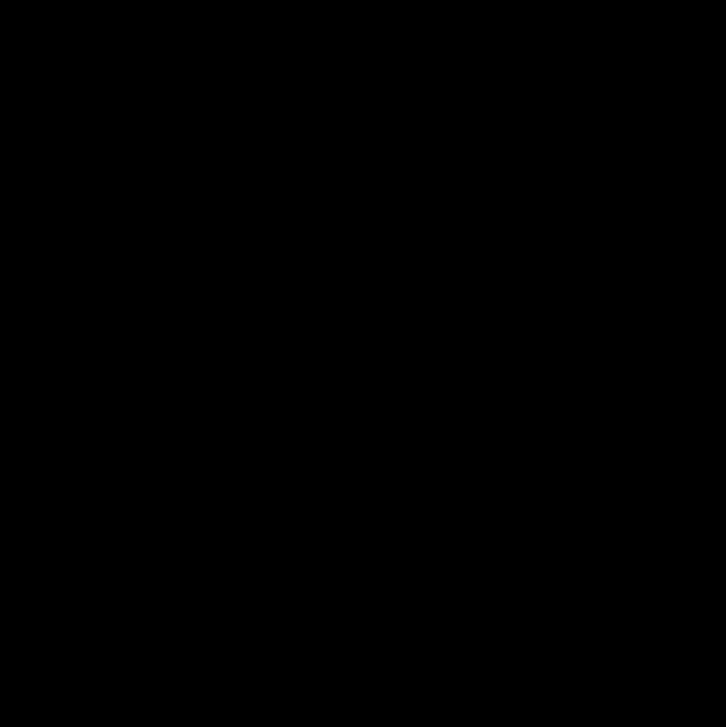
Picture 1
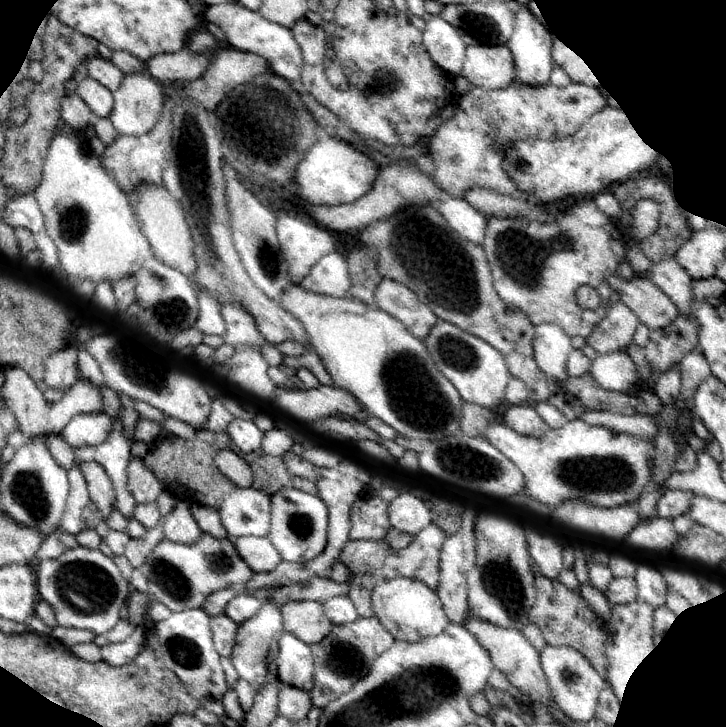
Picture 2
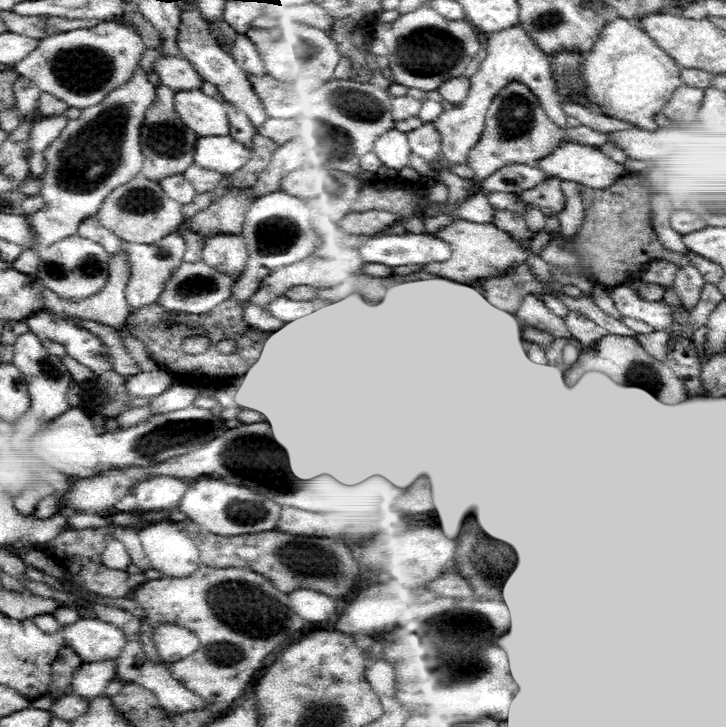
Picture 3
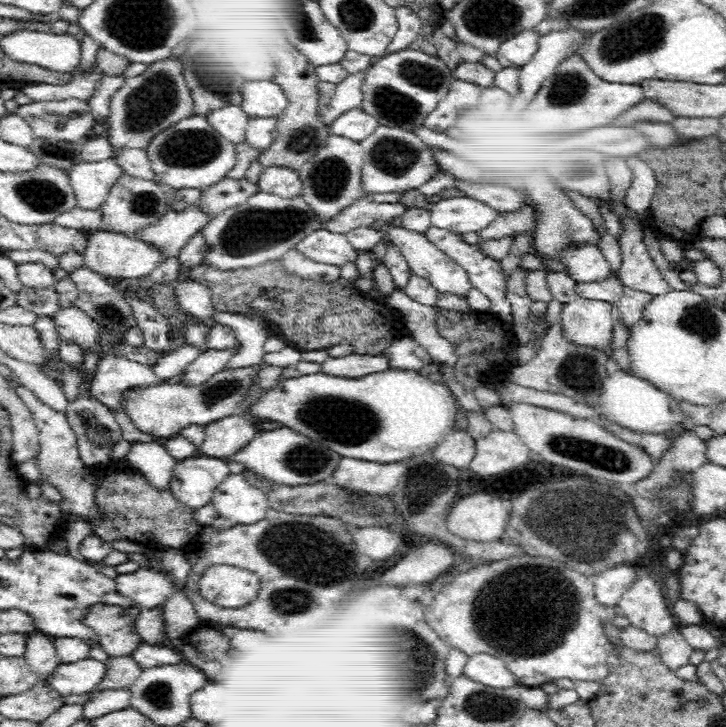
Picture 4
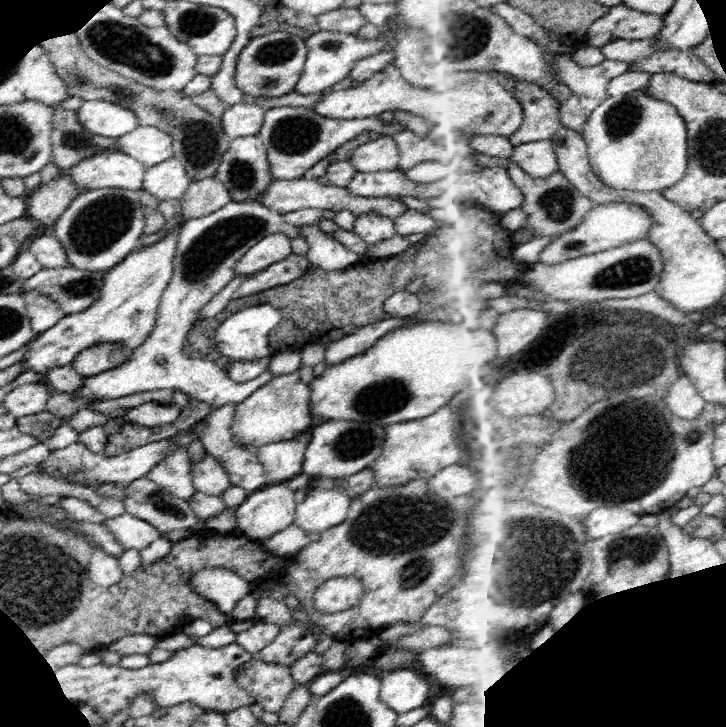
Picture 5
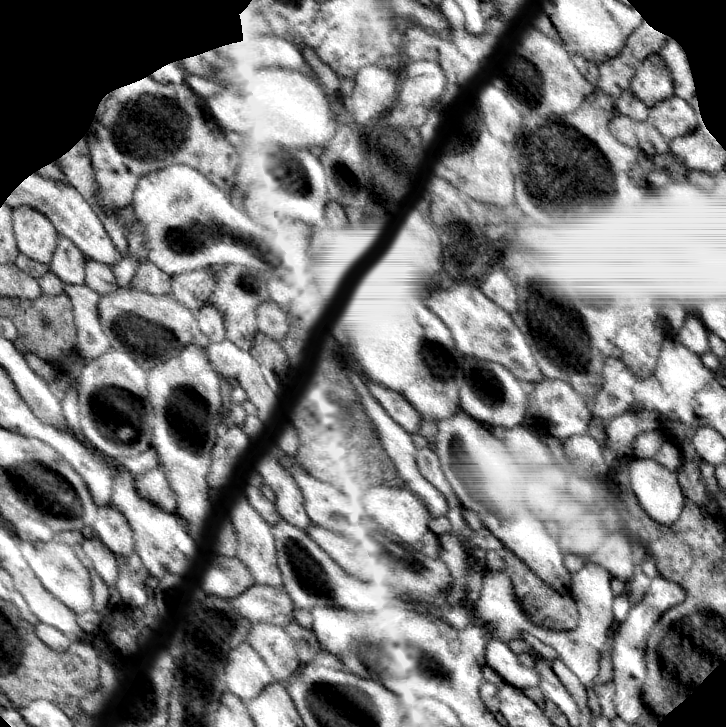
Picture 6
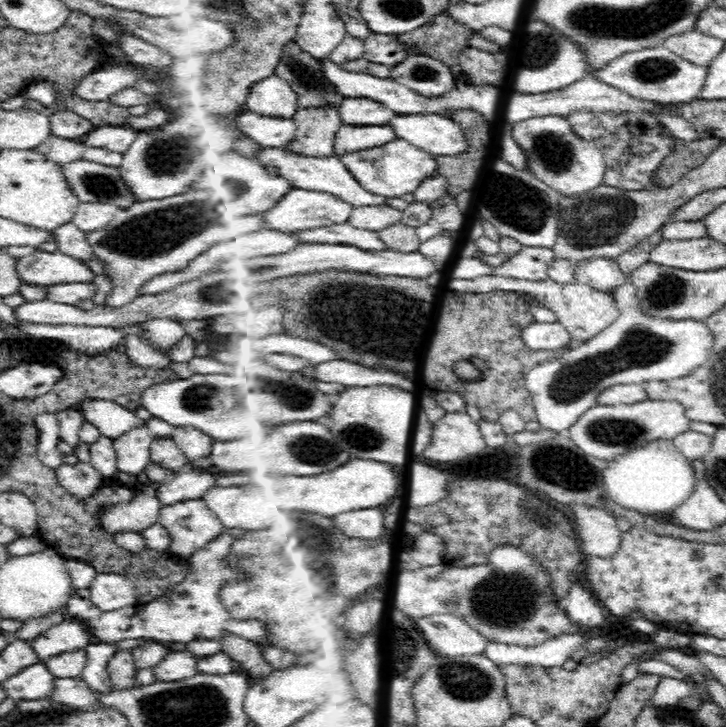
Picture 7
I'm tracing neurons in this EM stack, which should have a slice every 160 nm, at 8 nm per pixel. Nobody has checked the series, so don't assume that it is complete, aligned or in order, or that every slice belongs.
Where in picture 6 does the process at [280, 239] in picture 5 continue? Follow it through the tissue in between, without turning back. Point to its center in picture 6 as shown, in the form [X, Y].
[348, 556]

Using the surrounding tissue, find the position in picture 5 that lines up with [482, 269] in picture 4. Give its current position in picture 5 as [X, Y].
[428, 191]

